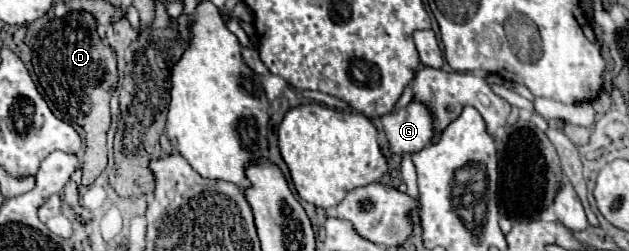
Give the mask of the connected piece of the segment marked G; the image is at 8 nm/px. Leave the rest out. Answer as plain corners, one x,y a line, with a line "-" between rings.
410,102
406,108
384,116
382,124
390,152
398,156
420,152
434,136
434,130
430,128
430,112
418,102

